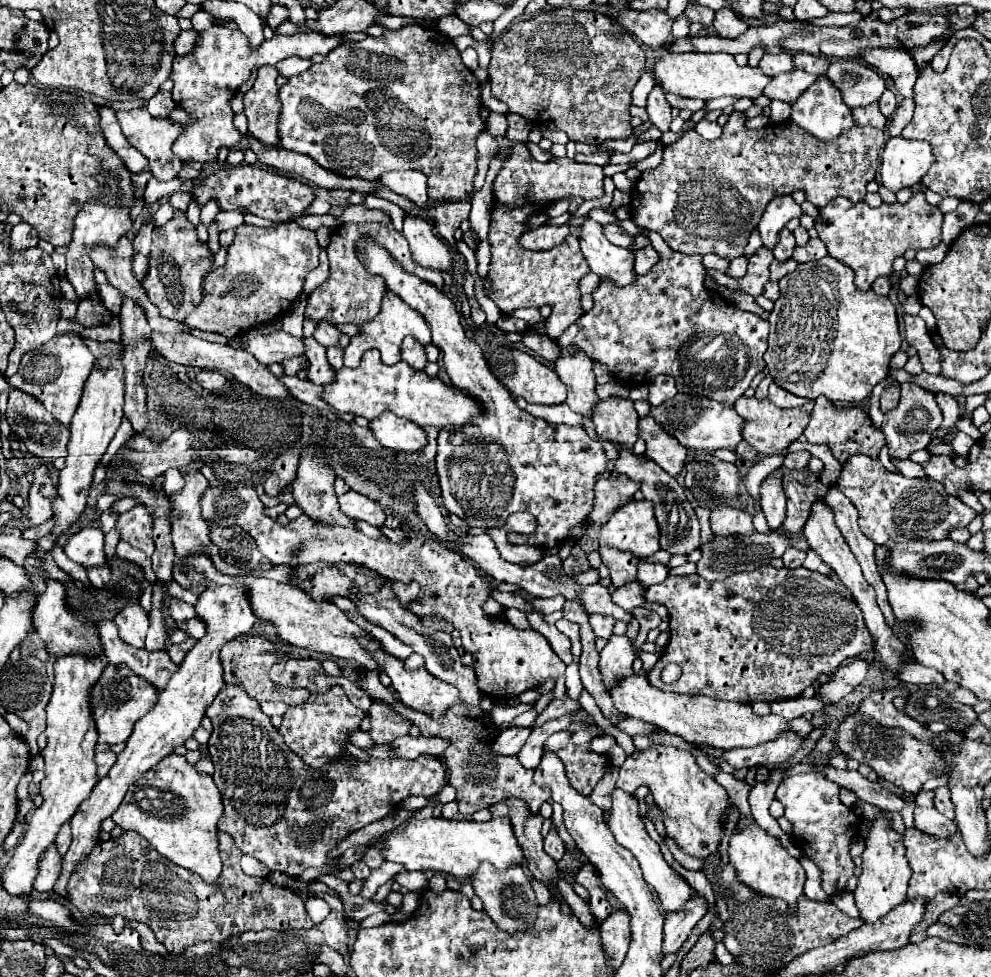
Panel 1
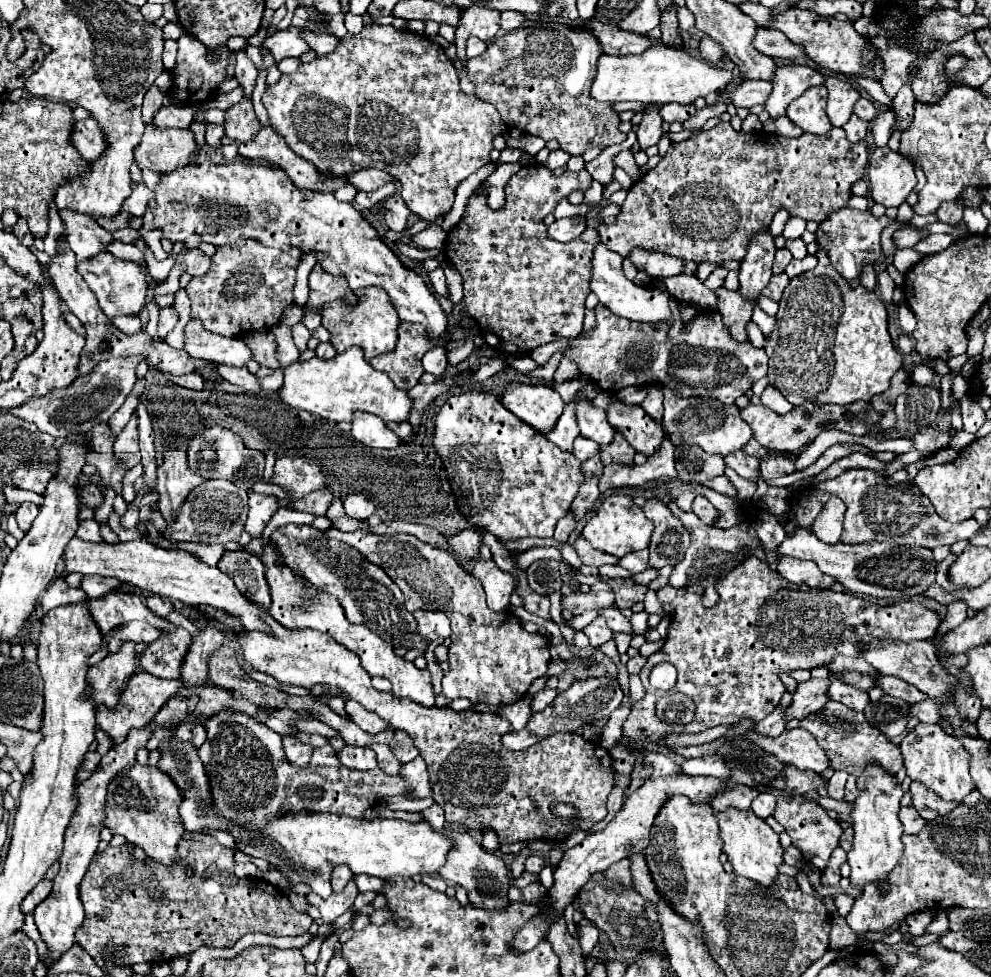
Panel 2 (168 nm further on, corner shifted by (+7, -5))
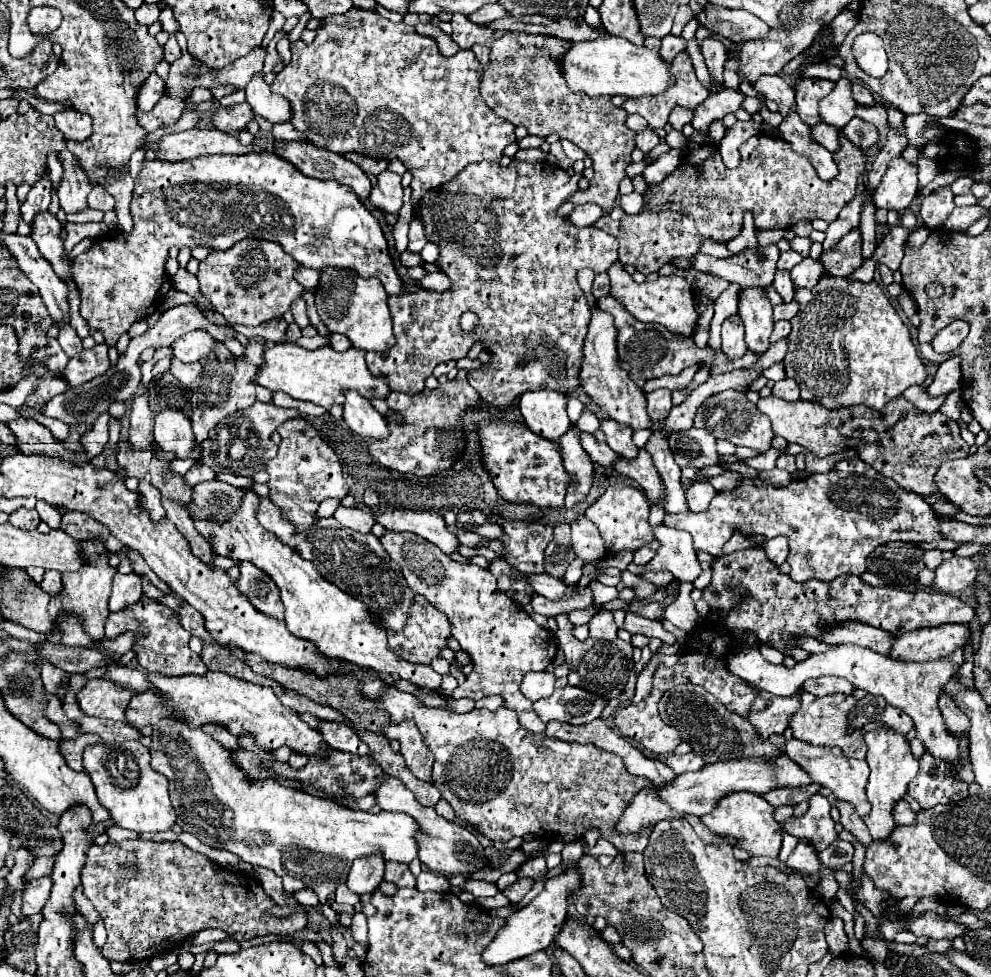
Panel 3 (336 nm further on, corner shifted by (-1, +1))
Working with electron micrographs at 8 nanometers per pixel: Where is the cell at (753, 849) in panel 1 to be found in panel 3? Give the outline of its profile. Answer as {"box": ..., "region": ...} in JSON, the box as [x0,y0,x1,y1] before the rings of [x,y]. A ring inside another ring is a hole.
{"box":[702,793,782,857],"region":[[[732,793],[718,801],[718,807],[702,817],[702,823],[712,833],[722,833],[722,837],[734,837],[732,847],[748,851],[752,857],[778,857],[782,845],[782,831],[772,817],[774,807],[758,793]]]}

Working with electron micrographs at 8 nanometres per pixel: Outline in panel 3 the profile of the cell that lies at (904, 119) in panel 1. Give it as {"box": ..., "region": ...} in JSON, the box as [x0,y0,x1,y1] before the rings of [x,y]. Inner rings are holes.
{"box":[856,103,888,129],"region":[[[876,103],[876,105],[872,105],[872,107],[860,107],[860,105],[858,105],[856,115],[858,115],[860,119],[876,125],[878,129],[882,129],[882,127],[888,125],[888,113],[886,113],[886,107],[884,107],[882,103]]]}

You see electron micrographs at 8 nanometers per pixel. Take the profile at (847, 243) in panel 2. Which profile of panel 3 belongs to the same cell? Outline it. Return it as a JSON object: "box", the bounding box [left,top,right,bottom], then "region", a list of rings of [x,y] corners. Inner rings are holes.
{"box":[820,229,862,277],"region":[[[852,229],[840,243],[836,249],[828,251],[824,257],[820,259],[826,273],[830,275],[838,275],[838,277],[848,277],[854,269],[858,269],[862,265],[862,233],[860,229]]]}

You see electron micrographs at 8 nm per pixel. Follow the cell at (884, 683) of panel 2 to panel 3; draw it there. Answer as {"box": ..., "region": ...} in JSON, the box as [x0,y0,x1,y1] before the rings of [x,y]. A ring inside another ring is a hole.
{"box":[938,695,970,739],"region":[[[940,695],[938,705],[940,705],[940,711],[944,713],[946,725],[954,731],[954,735],[968,739],[968,733],[970,733],[970,719],[956,707],[956,703],[954,703],[950,697]]]}

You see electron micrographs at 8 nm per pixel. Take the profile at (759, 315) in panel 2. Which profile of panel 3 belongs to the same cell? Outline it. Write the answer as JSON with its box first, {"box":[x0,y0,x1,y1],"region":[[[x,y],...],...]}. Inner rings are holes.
{"box":[774,301,798,321],"region":[[[792,301],[792,303],[782,303],[782,305],[776,305],[774,307],[774,321],[782,321],[782,319],[792,319],[798,311],[798,305]]]}

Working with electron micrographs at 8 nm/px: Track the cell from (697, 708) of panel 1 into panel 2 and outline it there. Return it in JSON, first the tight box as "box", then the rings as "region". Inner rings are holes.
{"box":[746,727,830,773],"region":[[[796,727],[792,731],[784,731],[780,737],[760,737],[756,733],[746,733],[748,739],[758,743],[764,751],[778,755],[784,763],[794,763],[798,769],[812,769],[814,773],[822,773],[830,767],[830,759],[816,743],[814,735]]]}

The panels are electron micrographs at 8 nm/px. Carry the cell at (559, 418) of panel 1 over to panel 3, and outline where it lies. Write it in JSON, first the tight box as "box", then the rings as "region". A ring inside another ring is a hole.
{"box":[572,425,616,467],"region":[[[572,425],[572,431],[576,431],[580,435],[580,443],[582,443],[584,451],[590,455],[590,459],[594,463],[600,463],[602,467],[612,467],[612,461],[616,459],[616,453],[606,443],[596,443],[596,439],[590,433],[580,431],[578,425]]]}

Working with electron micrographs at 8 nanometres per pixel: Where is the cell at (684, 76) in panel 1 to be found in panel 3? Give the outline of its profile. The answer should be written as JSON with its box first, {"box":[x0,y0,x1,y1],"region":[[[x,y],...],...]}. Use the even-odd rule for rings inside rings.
{"box":[562,37,674,99],"region":[[[602,37],[594,41],[574,43],[572,49],[562,59],[562,71],[566,75],[568,87],[574,93],[586,93],[590,97],[598,95],[626,95],[632,99],[644,95],[664,93],[670,85],[674,85],[674,75],[670,73],[670,63],[662,61],[658,49],[636,47],[622,37]]]}

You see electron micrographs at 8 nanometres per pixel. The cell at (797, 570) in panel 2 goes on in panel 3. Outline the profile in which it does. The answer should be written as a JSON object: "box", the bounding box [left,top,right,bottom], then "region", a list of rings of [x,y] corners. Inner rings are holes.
{"box":[664,459,946,581],"region":[[[846,459],[836,463],[836,467],[830,473],[814,473],[808,477],[808,481],[793,481],[787,487],[772,487],[762,483],[760,479],[744,479],[738,489],[732,491],[720,491],[710,507],[704,513],[678,513],[678,515],[666,515],[664,523],[676,529],[684,529],[692,533],[694,547],[698,551],[706,551],[710,555],[720,555],[724,543],[730,539],[732,529],[740,529],[744,535],[764,535],[766,539],[772,539],[776,535],[786,535],[790,541],[790,577],[794,581],[808,581],[808,579],[820,579],[820,581],[834,581],[834,577],[852,573],[862,575],[866,571],[866,555],[874,551],[878,545],[890,543],[890,541],[910,541],[910,543],[930,543],[946,539],[940,531],[940,523],[944,519],[930,509],[930,503],[918,493],[910,493],[906,489],[900,489],[896,481],[890,481],[888,477],[882,477],[876,469],[866,465],[858,459]]]}

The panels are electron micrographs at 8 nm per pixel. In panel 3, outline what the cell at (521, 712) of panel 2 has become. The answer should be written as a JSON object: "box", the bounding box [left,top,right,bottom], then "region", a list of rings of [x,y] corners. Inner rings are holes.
{"box":[524,671,554,701],"region":[[[542,671],[542,673],[528,673],[524,679],[524,695],[530,701],[538,701],[542,697],[550,697],[550,693],[554,691],[554,673]]]}

